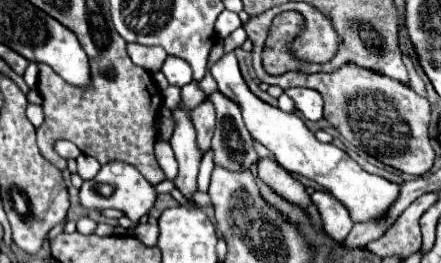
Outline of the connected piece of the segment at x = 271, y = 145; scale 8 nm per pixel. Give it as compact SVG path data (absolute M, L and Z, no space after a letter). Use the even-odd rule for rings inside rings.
M234 52L224 54L210 68L210 74L216 80L218 90L226 98L230 98L232 102L236 102L240 106L242 116L244 116L244 124L246 124L248 132L252 134L252 138L258 140L260 144L264 144L268 150L272 150L276 160L286 170L298 172L298 174L318 182L326 190L330 190L332 196L336 196L348 208L348 212L350 212L354 222L362 222L362 220L368 222L368 220L380 218L390 208L390 204L396 200L396 196L400 192L398 184L394 184L394 182L390 182L390 180L386 180L382 176L364 172L344 150L336 148L334 144L318 142L316 136L306 128L306 124L302 122L302 118L298 114L282 112L280 108L274 108L274 106L262 102L260 98L256 98L248 90L244 78L240 74L238 60L236 60Z

